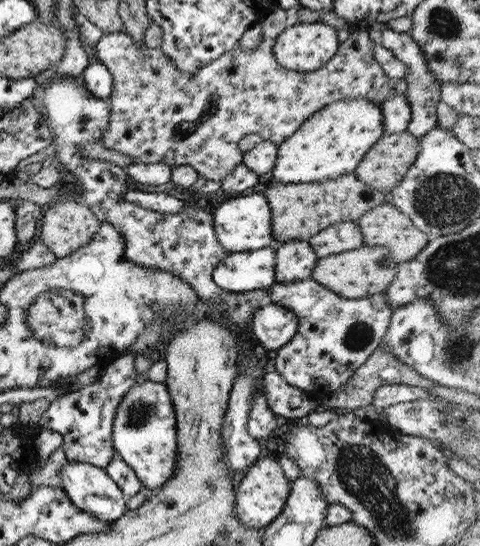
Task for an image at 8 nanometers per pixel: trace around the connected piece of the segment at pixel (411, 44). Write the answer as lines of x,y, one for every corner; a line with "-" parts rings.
372,21
367,32
371,41
387,49
397,61
403,63
405,73
407,73
407,76
405,76
405,82
407,83
405,98
410,107
410,121
406,131
413,137
420,138
436,125
436,103
440,100
439,81
427,70
425,56
423,56
423,53
419,50
419,46
417,46
417,43
411,39
411,36
407,32
394,32
386,23
378,21

